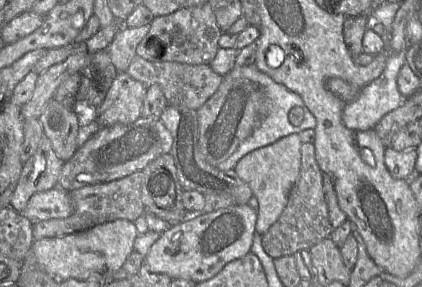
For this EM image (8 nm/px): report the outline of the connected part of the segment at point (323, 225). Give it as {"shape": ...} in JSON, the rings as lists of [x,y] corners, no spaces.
{"shape":[[[302,143],[299,176],[290,190],[286,206],[278,220],[262,235],[262,246],[273,259],[309,250],[323,239],[330,238],[334,229],[329,220],[322,174],[316,161],[314,145]]]}

